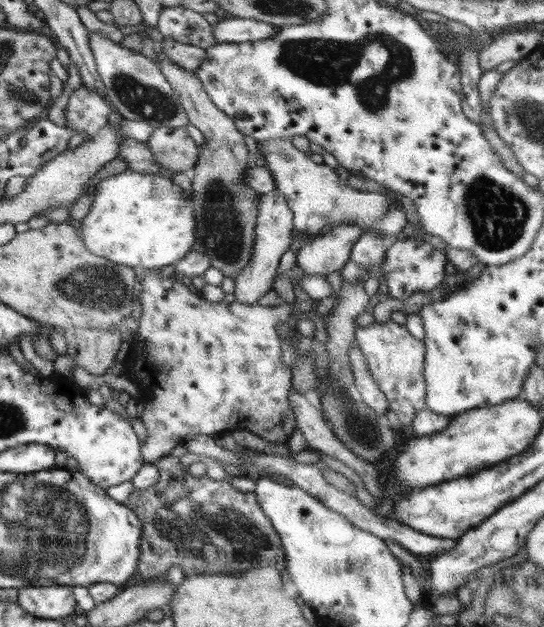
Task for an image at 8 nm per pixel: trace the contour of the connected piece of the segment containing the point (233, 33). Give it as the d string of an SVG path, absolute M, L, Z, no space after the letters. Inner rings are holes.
M231 17L212 26L217 43L240 43L265 40L277 32L278 27L260 20Z

